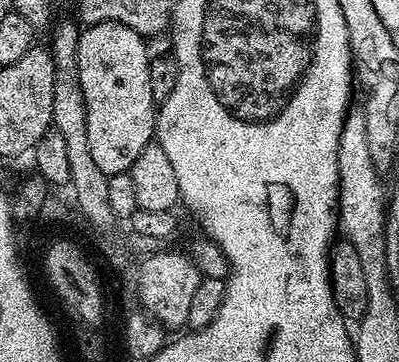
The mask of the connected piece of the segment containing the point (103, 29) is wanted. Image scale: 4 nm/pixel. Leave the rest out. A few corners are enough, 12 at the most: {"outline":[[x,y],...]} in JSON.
{"outline":[[119,23],[78,37],[88,146],[108,177],[156,135],[147,40]]}

